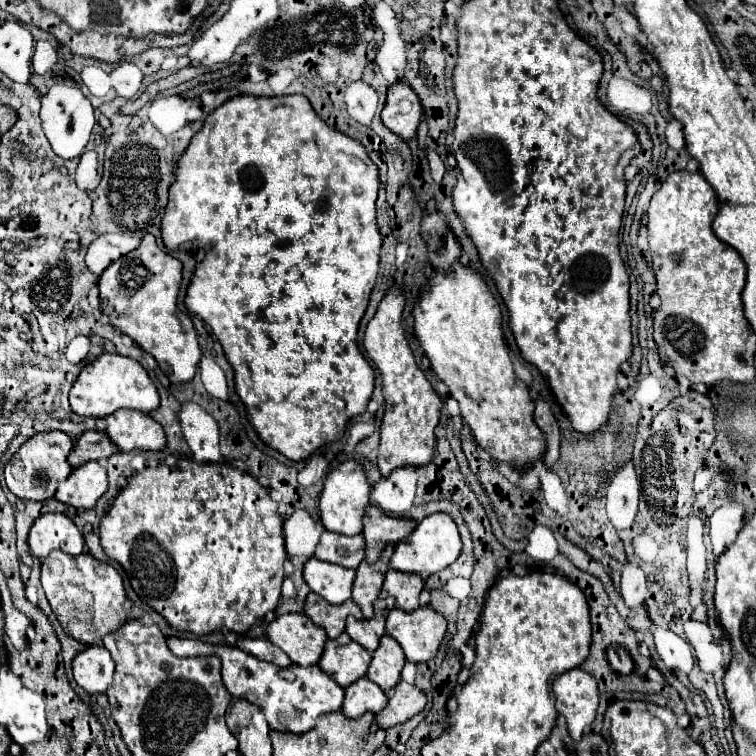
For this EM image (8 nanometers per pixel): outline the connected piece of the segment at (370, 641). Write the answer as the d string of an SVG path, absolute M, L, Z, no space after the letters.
M392 596L388 598L378 598L374 602L374 616L372 618L364 618L364 620L356 620L356 618L348 618L346 620L346 632L354 642L360 642L370 654L378 648L380 638L384 636L384 624L386 624L386 616L388 612L396 606L396 600Z

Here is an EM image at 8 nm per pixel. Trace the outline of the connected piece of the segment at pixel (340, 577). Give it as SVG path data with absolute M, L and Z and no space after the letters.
M314 556L304 564L306 584L310 586L312 592L320 594L330 604L342 604L352 596L354 578L356 570L318 560Z

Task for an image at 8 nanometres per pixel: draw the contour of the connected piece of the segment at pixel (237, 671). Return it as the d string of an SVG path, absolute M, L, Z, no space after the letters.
M168 638L168 648L176 656L204 656L204 654L218 654L222 660L222 680L228 692L236 698L244 698L266 712L266 720L272 730L278 732L294 732L302 734L314 728L316 718L320 714L328 712L338 712L342 708L344 700L344 688L336 684L330 676L326 676L318 666L290 666L286 670L258 660L252 654L240 650L240 648L230 648L230 646L212 646L212 644L202 644L200 640L188 640L188 638Z

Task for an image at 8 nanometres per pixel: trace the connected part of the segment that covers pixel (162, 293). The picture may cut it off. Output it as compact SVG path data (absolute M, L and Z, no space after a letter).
M144 234L140 246L136 250L132 250L128 256L112 262L102 272L102 276L98 280L100 306L102 306L102 312L110 318L110 324L116 326L126 336L130 336L144 352L152 354L158 360L160 368L170 378L170 382L174 382L174 384L190 382L194 378L194 374L196 374L196 368L198 368L198 362L200 362L200 356L202 356L202 350L198 346L196 330L194 330L192 320L176 308L176 296L178 296L180 280L182 280L182 264L180 264L180 260L176 260L174 256L170 256L162 248L158 248L152 234Z

